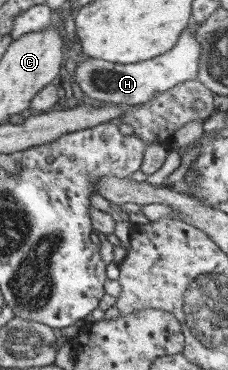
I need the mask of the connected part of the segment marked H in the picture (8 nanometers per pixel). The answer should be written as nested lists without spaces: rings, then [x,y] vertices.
[[[189,25],[179,36],[177,43],[164,54],[132,64],[115,64],[101,59],[85,58],[77,63],[73,70],[72,82],[77,84],[87,98],[112,103],[113,105],[140,105],[157,97],[163,92],[187,80],[195,80],[199,70],[198,43],[192,38],[192,32],[199,25]]]

